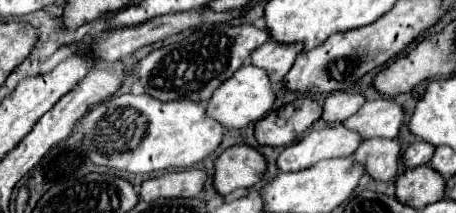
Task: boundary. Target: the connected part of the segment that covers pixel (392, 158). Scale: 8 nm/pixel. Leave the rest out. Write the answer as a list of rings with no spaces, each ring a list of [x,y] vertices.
[[[363,140],[363,144],[351,154],[357,164],[367,168],[367,176],[371,180],[393,180],[397,174],[397,160],[399,160],[399,140]]]

